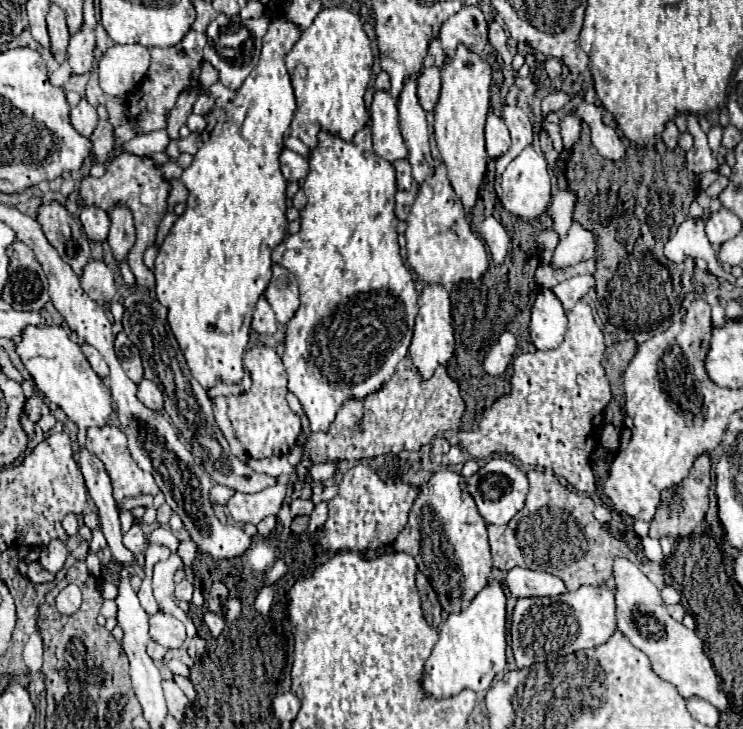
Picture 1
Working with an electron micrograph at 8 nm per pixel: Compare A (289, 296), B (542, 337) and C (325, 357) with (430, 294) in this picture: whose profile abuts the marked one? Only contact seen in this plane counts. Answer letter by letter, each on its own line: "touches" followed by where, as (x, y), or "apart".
A: apart
B: apart
C: touches (413, 325)

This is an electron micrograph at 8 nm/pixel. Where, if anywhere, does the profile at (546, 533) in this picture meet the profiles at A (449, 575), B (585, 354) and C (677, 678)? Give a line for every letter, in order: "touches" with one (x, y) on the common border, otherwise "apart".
A: touches (489, 545)
B: touches (561, 481)
C: touches (637, 567)

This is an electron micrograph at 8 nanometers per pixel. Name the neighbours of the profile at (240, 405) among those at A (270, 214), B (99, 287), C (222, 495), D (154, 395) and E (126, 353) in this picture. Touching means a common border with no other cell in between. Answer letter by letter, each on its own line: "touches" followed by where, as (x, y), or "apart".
A: touches (242, 356)
B: apart
C: apart
D: apart
E: apart

